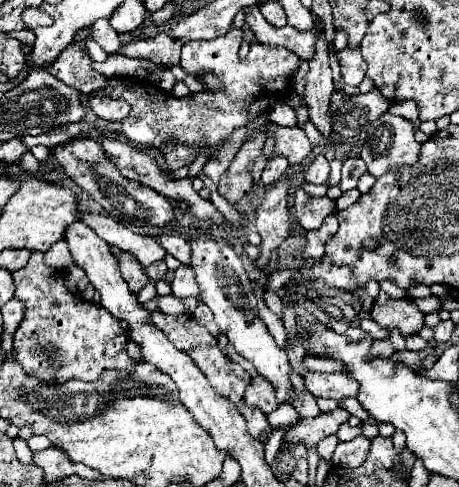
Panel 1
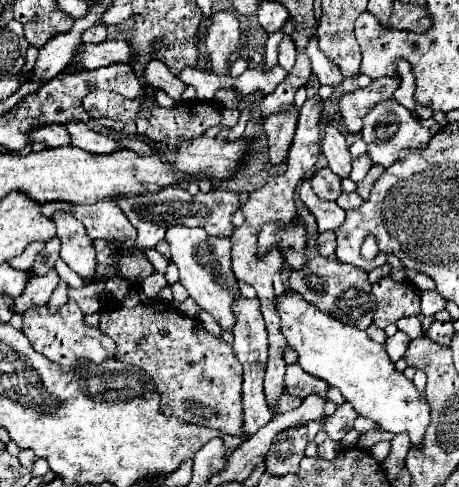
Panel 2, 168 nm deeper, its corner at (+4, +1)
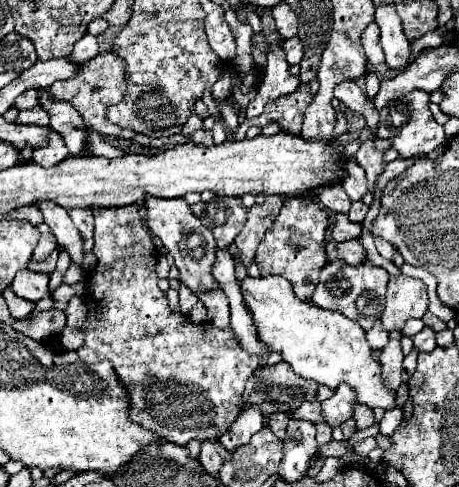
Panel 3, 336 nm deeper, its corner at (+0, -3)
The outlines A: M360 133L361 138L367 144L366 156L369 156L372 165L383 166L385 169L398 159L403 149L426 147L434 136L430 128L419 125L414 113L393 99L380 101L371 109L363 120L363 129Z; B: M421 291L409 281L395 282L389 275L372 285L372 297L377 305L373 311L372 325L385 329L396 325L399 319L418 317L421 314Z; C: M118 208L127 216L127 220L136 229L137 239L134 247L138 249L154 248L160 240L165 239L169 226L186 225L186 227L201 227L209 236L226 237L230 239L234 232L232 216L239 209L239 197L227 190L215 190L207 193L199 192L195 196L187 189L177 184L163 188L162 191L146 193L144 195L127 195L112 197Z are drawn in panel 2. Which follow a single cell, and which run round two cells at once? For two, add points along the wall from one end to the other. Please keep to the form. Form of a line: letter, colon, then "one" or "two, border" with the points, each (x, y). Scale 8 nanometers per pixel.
A: one
B: one
C: one

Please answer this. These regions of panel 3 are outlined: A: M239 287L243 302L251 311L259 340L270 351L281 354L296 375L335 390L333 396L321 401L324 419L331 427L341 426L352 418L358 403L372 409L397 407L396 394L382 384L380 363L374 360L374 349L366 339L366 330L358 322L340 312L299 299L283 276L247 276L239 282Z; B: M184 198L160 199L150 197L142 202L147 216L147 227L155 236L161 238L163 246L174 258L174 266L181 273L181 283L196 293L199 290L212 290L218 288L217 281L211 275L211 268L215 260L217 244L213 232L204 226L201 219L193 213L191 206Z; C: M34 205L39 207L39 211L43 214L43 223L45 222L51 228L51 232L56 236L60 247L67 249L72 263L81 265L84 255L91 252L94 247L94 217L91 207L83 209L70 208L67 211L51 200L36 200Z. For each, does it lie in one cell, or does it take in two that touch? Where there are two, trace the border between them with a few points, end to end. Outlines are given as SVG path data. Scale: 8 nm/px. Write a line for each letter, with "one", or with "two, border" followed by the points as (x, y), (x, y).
A: two, border (333, 388), (343, 382), (355, 393), (358, 402)
B: one
C: two, border (68, 211), (70, 220), (81, 236), (84, 254)

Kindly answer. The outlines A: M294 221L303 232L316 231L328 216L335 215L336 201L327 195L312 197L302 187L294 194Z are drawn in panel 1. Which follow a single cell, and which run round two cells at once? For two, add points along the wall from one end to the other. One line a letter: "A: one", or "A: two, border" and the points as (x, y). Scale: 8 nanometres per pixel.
A: one

